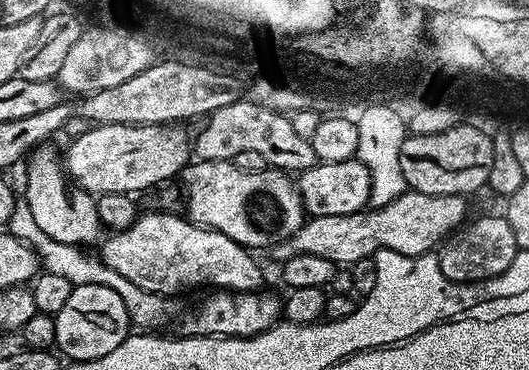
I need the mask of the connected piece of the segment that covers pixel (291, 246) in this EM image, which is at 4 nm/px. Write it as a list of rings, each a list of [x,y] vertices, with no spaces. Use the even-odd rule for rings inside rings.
[[[408,190],[393,198],[393,202],[380,208],[368,207],[362,212],[353,214],[311,216],[297,230],[297,234],[275,245],[273,255],[276,256],[276,261],[282,262],[297,254],[318,254],[321,258],[329,258],[329,262],[333,262],[336,266],[350,266],[361,262],[361,258],[366,256],[374,257],[375,253],[380,252],[382,248],[388,248],[406,256],[425,256],[432,250],[438,249],[468,219],[467,203],[468,201],[462,196],[438,196]]]

